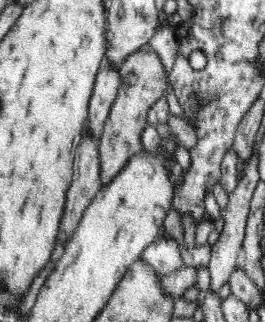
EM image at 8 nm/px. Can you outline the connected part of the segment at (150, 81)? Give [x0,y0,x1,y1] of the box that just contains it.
[98,43,169,187]

